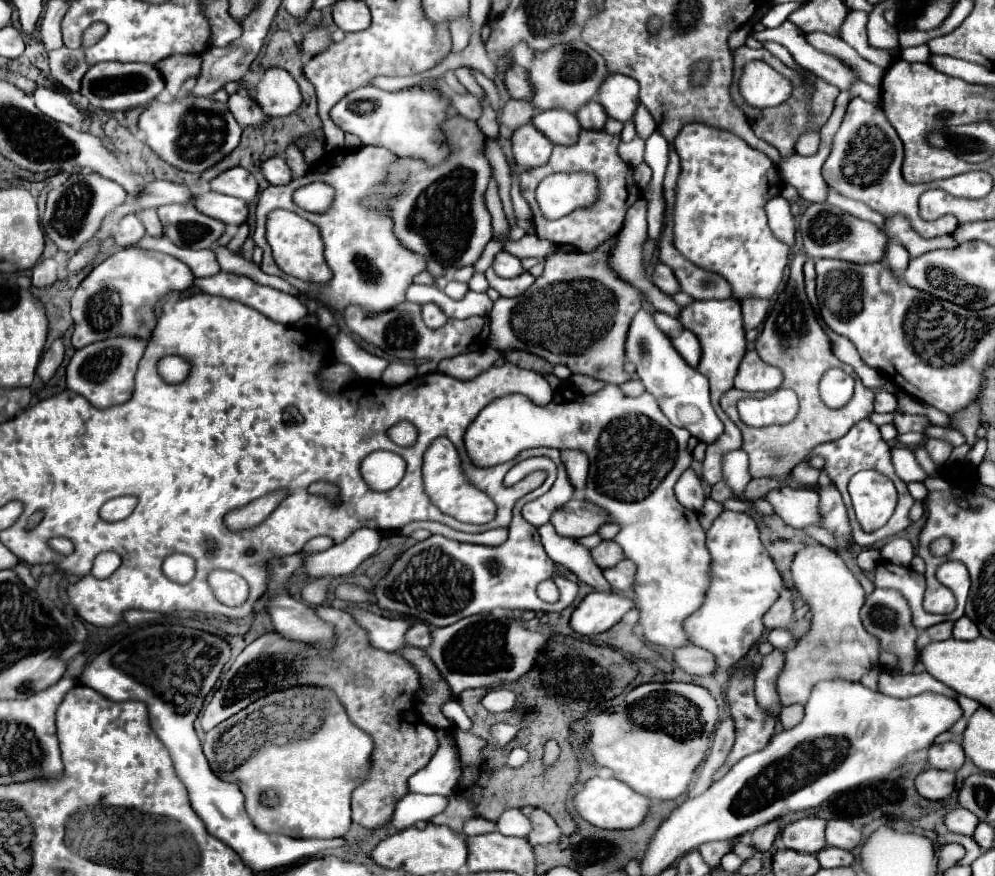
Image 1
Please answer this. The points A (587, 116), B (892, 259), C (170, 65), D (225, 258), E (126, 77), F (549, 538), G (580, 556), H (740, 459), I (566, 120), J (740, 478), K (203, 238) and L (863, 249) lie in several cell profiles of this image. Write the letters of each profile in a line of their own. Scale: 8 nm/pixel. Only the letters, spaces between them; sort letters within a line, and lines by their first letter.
A
B
C
D
E
F G
H J
I
K
L

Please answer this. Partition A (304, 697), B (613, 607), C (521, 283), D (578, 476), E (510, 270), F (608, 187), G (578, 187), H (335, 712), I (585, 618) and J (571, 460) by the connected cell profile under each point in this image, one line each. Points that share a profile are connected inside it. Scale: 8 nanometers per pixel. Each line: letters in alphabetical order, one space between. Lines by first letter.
A H
B I
C
D J
E
F
G

